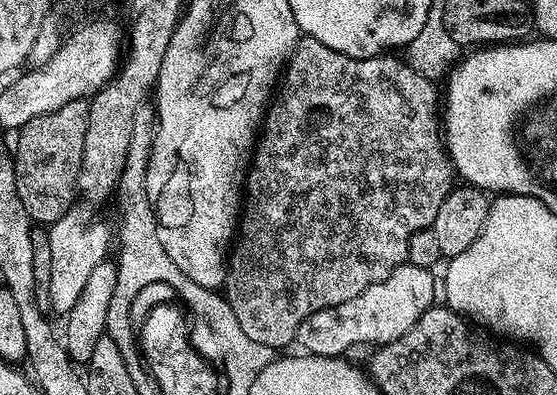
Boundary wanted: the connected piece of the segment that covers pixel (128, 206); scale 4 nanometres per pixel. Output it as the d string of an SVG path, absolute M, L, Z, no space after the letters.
M146 101L135 109L135 121L131 125L131 145L125 158L125 168L121 174L119 184L119 199L121 195L121 256L115 259L117 266L117 280L110 304L107 305L106 325L104 334L115 343L122 355L123 365L127 366L127 359L133 363L133 355L129 351L131 336L135 334L135 319L133 323L133 302L137 294L148 283L157 283L163 279L178 278L177 267L167 257L163 244L157 236L157 225L153 217L153 205L149 194L145 192L145 165L149 160L148 150L153 143L155 134L155 107Z

